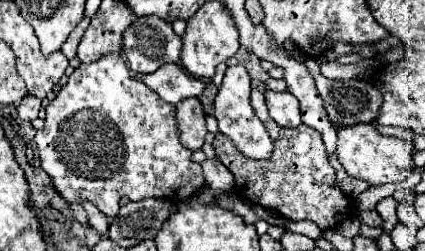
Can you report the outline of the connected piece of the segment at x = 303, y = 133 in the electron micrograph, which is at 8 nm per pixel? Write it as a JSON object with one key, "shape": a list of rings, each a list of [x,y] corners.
{"shape":[[[259,88],[251,90],[251,106],[255,114],[261,118],[265,124],[269,136],[275,142],[273,156],[267,160],[251,160],[243,156],[231,140],[223,134],[215,134],[215,140],[211,142],[215,148],[217,158],[231,170],[235,176],[235,192],[249,200],[251,204],[261,204],[263,208],[277,210],[281,216],[289,220],[311,220],[315,222],[321,230],[335,228],[339,222],[347,218],[347,210],[353,204],[353,198],[345,196],[337,182],[335,182],[335,168],[329,164],[321,134],[305,124],[285,130],[277,126],[271,116],[267,114],[265,106],[265,96]]]}

